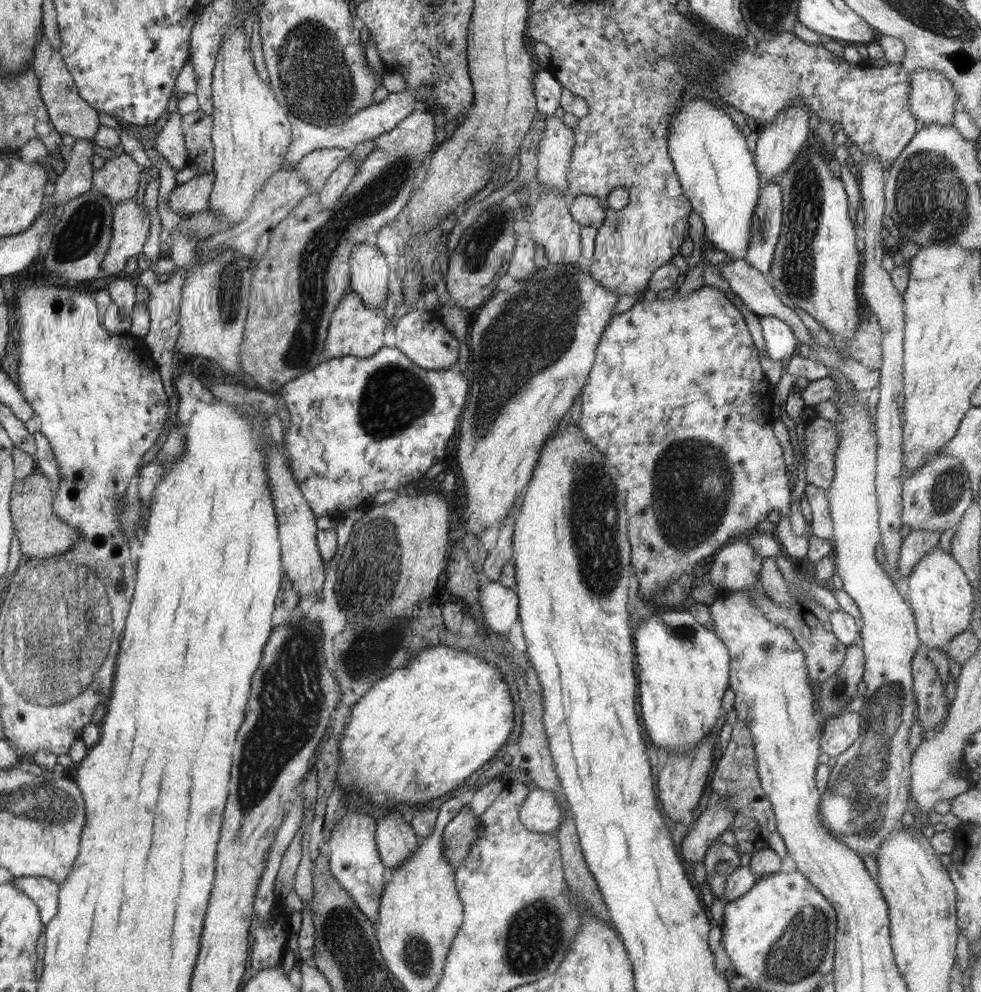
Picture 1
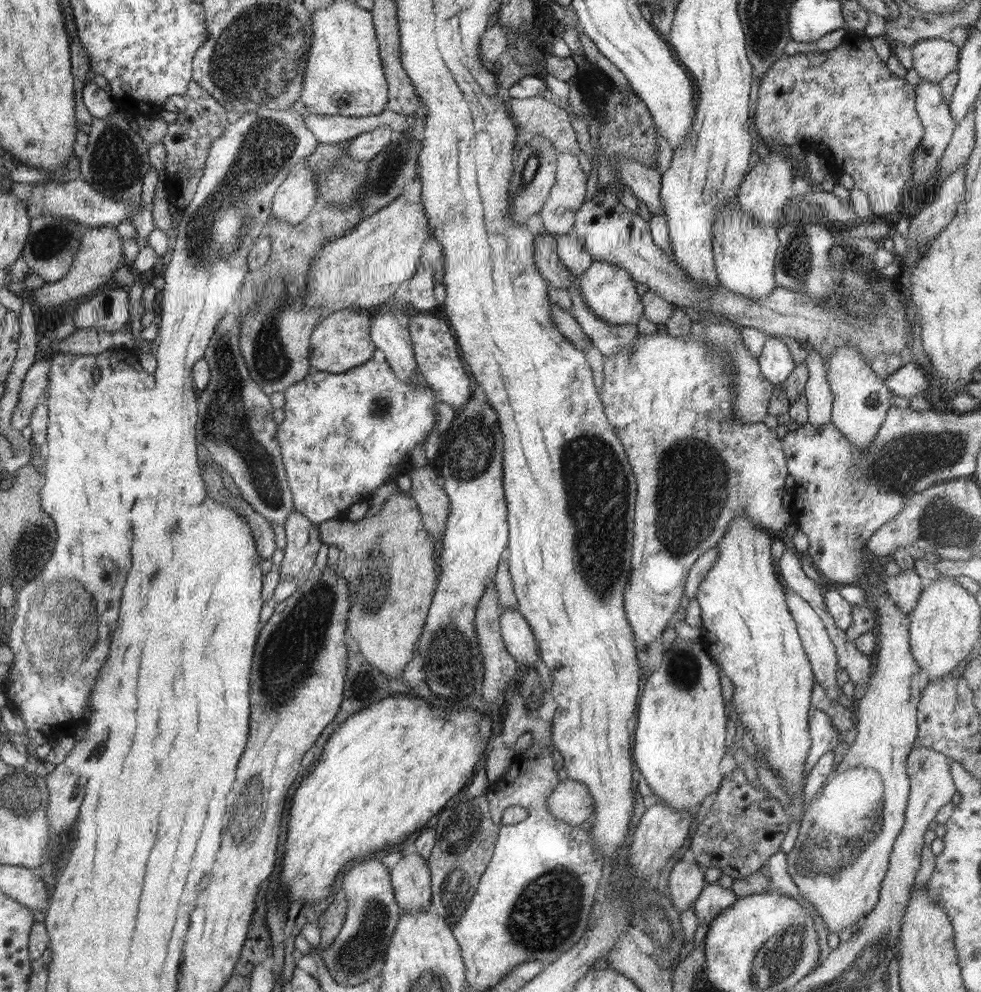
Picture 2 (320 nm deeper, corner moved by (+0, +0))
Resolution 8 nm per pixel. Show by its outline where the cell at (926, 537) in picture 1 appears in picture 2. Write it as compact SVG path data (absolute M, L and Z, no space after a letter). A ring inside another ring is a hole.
M914 568L901 571L896 576L886 577L883 584L889 598L904 614L908 615L916 608L921 597L922 582Z

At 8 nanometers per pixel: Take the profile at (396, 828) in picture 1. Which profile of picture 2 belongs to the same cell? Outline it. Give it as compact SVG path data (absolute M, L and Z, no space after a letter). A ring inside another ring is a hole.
M418 852L403 855L389 873L403 912L418 912L432 904L432 870Z

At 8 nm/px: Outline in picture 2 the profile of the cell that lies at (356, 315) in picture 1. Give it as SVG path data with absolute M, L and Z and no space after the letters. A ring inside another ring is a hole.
M339 310L318 322L310 340L312 369L322 372L343 373L368 363L377 350L372 344L372 337L368 334L370 327L370 320L360 310Z

